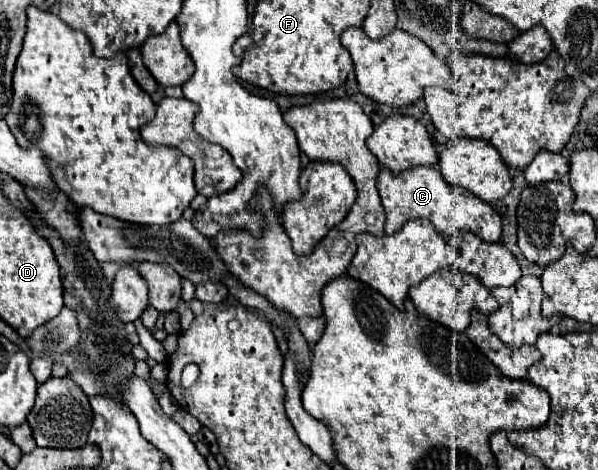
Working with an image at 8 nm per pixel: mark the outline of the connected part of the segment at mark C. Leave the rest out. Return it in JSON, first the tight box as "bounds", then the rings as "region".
{"bounds":[378,165,502,241],"region":[[[432,165],[406,169],[398,175],[394,175],[388,167],[382,167],[378,173],[378,191],[380,191],[382,207],[386,211],[384,231],[388,235],[396,233],[402,227],[402,223],[408,219],[426,217],[444,237],[450,237],[456,231],[472,231],[484,241],[500,241],[500,233],[502,233],[500,215],[488,203],[476,199],[476,195],[472,195],[468,189],[454,187],[448,181],[444,181],[440,171]]]}

